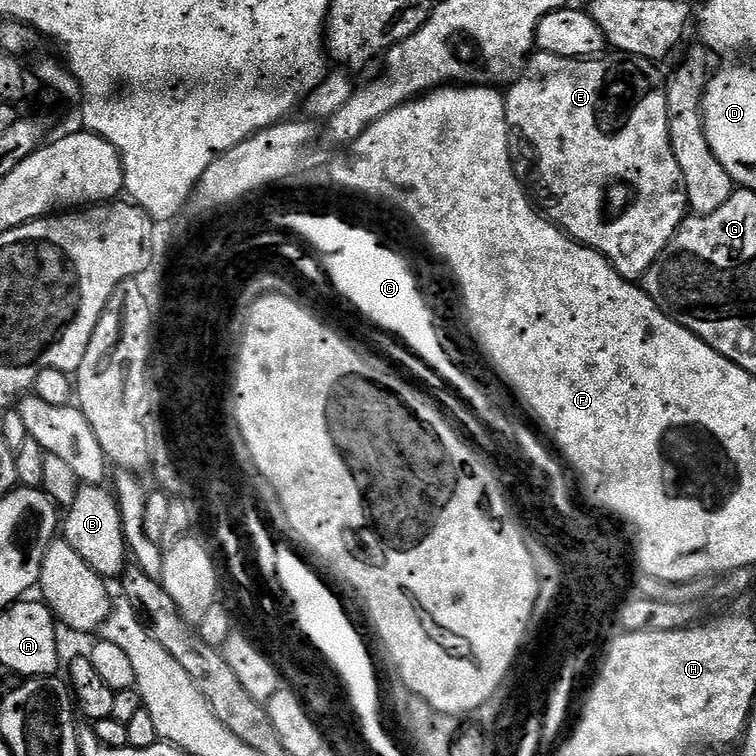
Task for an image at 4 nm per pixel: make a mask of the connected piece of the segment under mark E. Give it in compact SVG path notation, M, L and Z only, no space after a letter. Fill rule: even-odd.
M537 51L523 65L524 73L516 80L516 85L512 89L507 89L504 105L506 106L506 116L509 125L516 128L528 139L530 147L536 151L536 156L540 159L540 180L544 183L544 188L553 196L551 219L556 227L564 229L574 240L580 241L588 248L601 252L603 256L612 263L612 269L617 272L623 280L633 282L643 281L645 274L650 270L650 266L666 250L666 246L674 238L674 234L680 229L686 213L689 211L688 195L686 186L682 178L682 169L678 167L678 158L674 158L674 150L670 146L670 130L668 129L668 90L666 87L666 76L659 72L657 65L646 58L637 56L626 56L623 54L601 54L595 58L586 60L563 60L561 56L546 54ZM611 184L629 184L632 187L632 205L621 214L617 220L607 220L600 216L600 203L604 200L604 191Z

